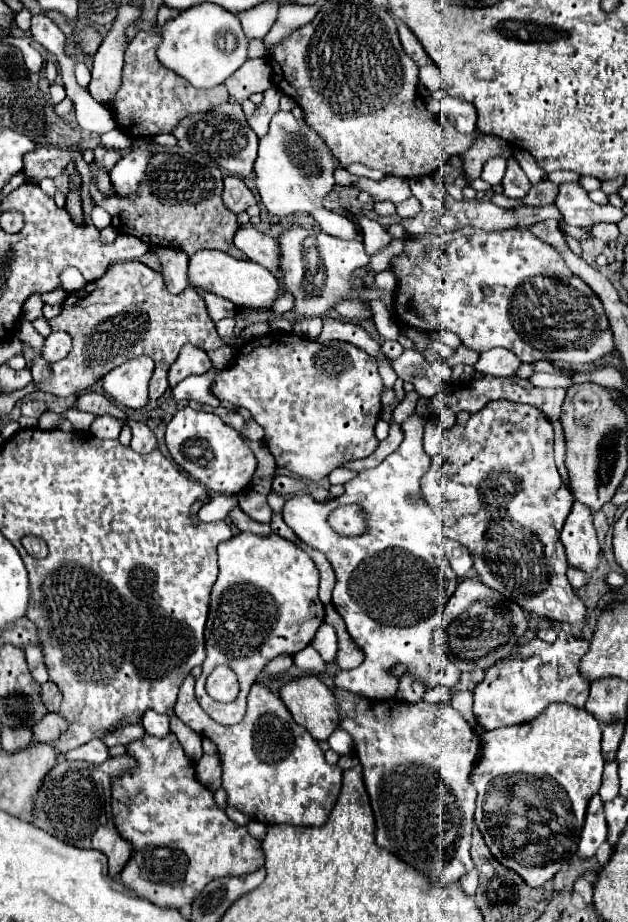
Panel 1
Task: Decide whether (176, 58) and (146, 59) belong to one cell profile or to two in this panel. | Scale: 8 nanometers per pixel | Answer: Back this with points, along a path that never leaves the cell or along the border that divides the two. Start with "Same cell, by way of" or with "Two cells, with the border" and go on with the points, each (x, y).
Two cells, with the border (158, 31), (161, 35), (161, 43), (156, 49), (158, 61), (166, 69), (170, 69), (170, 71), (179, 75), (194, 87), (202, 89)

